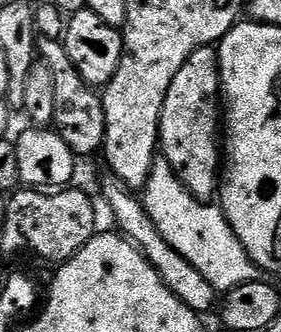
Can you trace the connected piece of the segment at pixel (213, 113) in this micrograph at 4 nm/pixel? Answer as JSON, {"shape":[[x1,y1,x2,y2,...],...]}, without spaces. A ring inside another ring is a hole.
{"shape":[[214,46,199,47,177,69,174,85,163,102,163,116,159,118,159,146,162,158,169,161,175,175,193,193,204,201,216,198,221,186,221,84,219,81,219,53]]}

